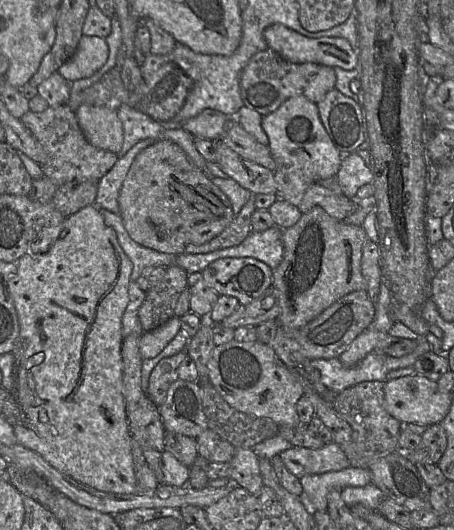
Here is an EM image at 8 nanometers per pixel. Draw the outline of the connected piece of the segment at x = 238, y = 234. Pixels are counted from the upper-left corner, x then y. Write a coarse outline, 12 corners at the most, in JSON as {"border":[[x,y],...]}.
{"border":[[252,195],[219,235],[185,253],[206,254],[242,243],[252,232]]}

